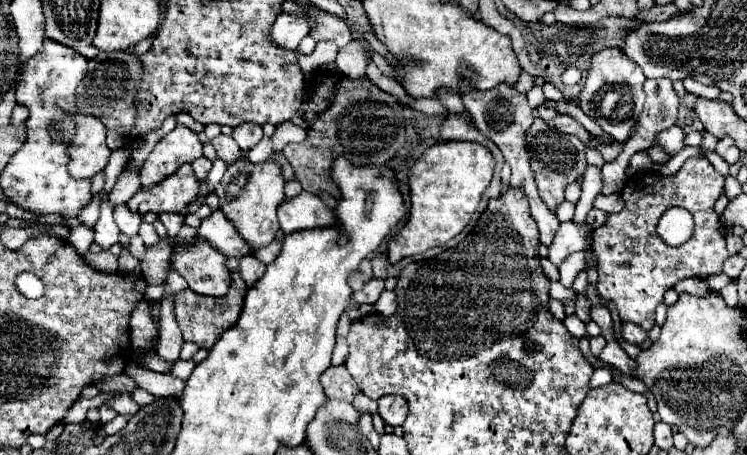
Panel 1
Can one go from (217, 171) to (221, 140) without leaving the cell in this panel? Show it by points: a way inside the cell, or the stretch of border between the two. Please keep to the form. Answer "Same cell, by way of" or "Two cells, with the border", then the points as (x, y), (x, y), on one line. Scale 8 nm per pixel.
Two cells, with the border (218, 158), (225, 161), (226, 163), (232, 164)

